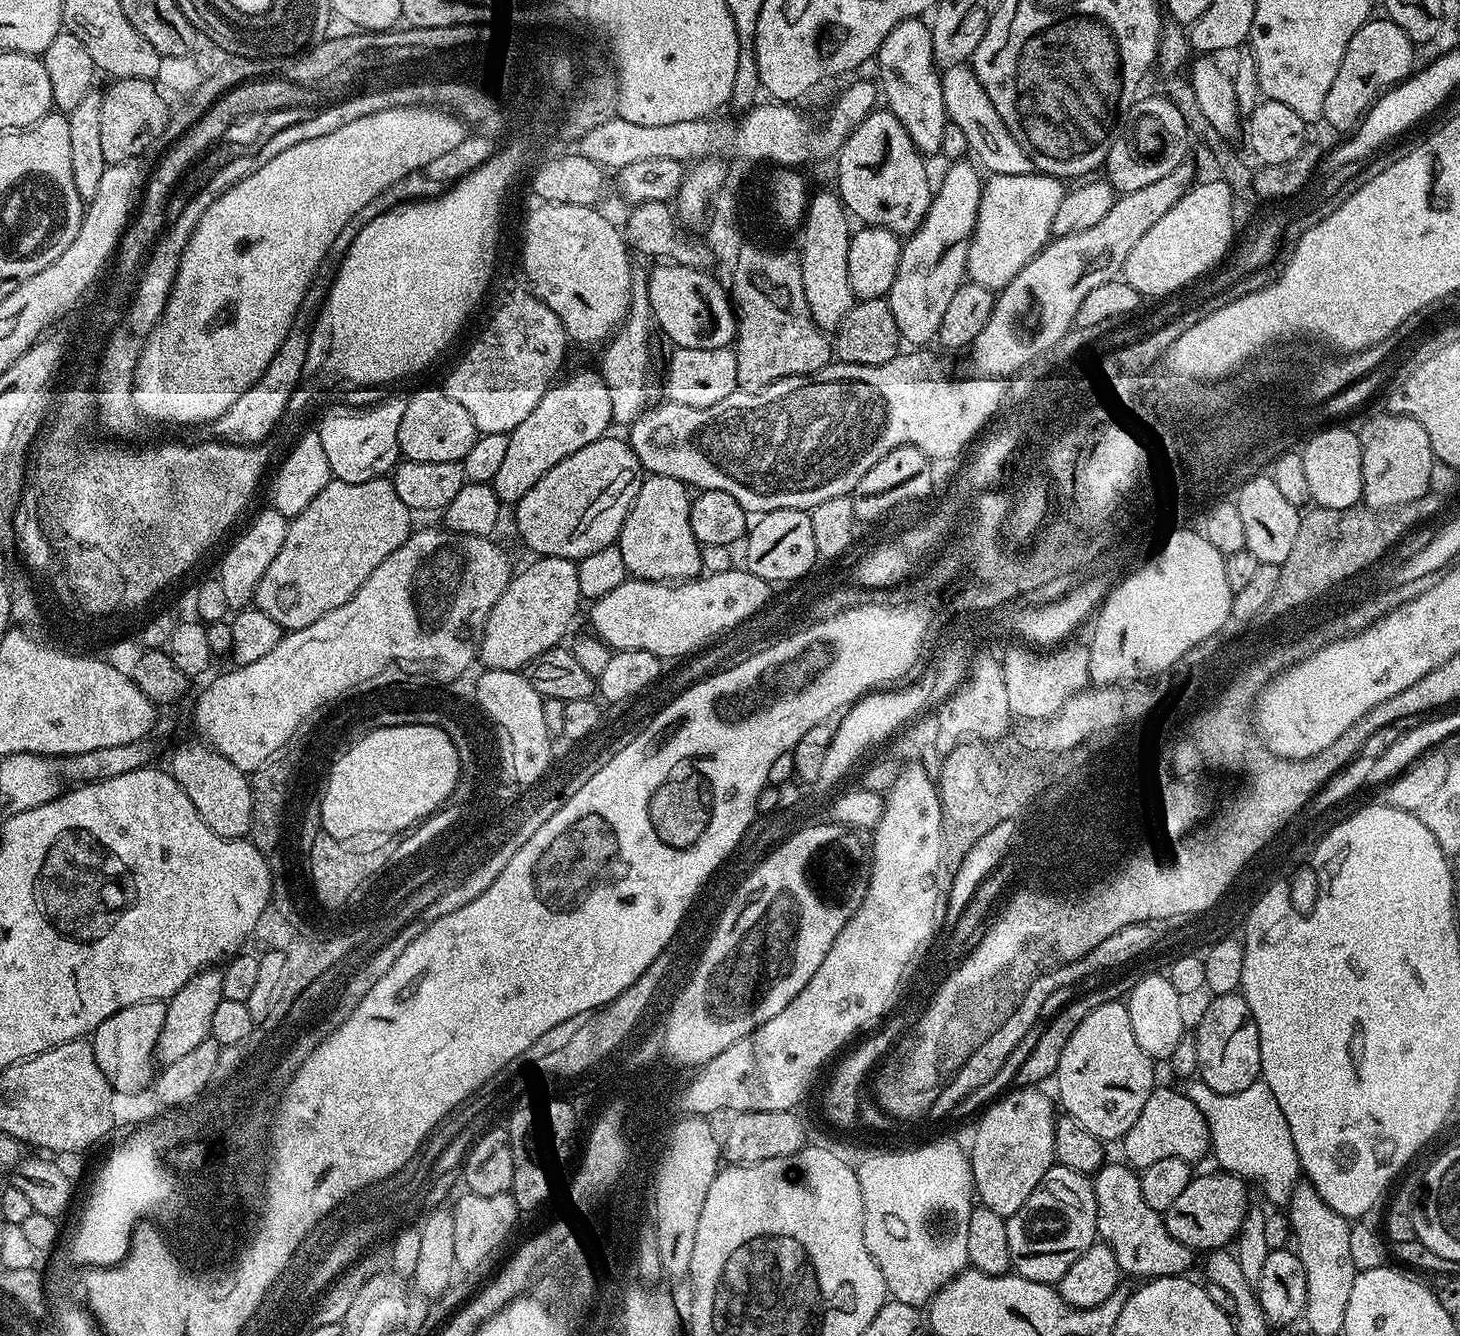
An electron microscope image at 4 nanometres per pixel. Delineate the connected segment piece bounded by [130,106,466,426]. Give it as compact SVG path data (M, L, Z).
M417 106L384 108L380 112L365 112L358 115L356 122L345 123L338 126L338 130L332 130L320 138L310 138L304 142L298 142L298 146L290 146L290 150L282 150L278 158L270 158L262 170L257 170L248 178L243 178L226 194L222 194L209 208L204 211L198 226L190 234L188 244L180 256L178 274L174 278L172 293L164 307L164 313L160 316L157 324L152 325L151 332L143 341L140 357L136 363L136 375L134 387L131 389L131 399L135 401L137 409L142 410L145 421L157 420L160 424L204 424L211 425L212 421L225 414L242 397L244 391L252 384L259 381L273 367L273 360L280 352L284 340L291 331L299 306L304 300L313 280L319 264L328 249L335 245L335 239L342 226L358 213L362 206L366 205L372 198L382 194L392 183L406 178L412 172L427 169L427 164L435 165L442 154L447 154L454 146L458 146L466 135L464 124L459 120L459 115L445 110L443 107Z

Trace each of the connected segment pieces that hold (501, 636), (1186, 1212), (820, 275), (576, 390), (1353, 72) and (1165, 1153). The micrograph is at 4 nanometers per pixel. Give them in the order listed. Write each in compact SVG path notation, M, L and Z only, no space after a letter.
M542 556L533 559L533 564L528 564L524 569L517 571L513 575L512 581L502 590L502 598L494 602L494 610L486 618L484 627L484 638L480 641L478 653L479 663L485 669L510 670L519 672L527 669L533 660L538 658L538 654L546 654L546 650L557 647L560 640L568 632L568 627L572 624L572 619L576 616L576 611L582 605L582 597L578 590L578 570L577 561L558 558L557 556Z
M1215 1171L1195 1175L1177 1201L1163 1213L1167 1232L1176 1241L1197 1252L1219 1251L1225 1249L1228 1243L1231 1245L1237 1239L1250 1207L1247 1183L1230 1172Z
M835 191L820 192L808 202L807 216L802 225L804 249L799 249L802 270L802 285L809 303L810 314L814 322L825 333L835 333L842 318L852 309L854 297L848 273L848 251L852 241L852 232L848 228L844 201Z
M599 371L576 372L565 384L553 383L548 393L522 418L518 427L507 433L510 447L506 450L506 458L502 462L502 470L492 479L492 488L496 491L501 505L514 506L562 458L570 458L570 454L578 454L582 446L599 440L613 427L611 416L610 390L600 376Z
M1370 18L1350 38L1346 54L1342 54L1342 66L1338 66L1338 74L1326 93L1323 123L1336 132L1351 133L1381 93L1407 80L1417 67L1417 49L1402 26L1387 18L1376 19Z
M1153 1087L1150 1098L1146 1098L1146 1106L1142 1106L1142 1114L1138 1114L1138 1122L1134 1122L1134 1126L1130 1126L1130 1130L1122 1137L1125 1156L1123 1159L1136 1170L1154 1166L1158 1158L1182 1158L1197 1162L1196 1160L1202 1159L1204 1155L1207 1157L1212 1147L1210 1130L1206 1126L1206 1118L1202 1118L1202 1110L1198 1110L1198 1106L1194 1106L1194 1102L1190 1102L1190 1098L1184 1095L1183 1091L1174 1092L1170 1088L1160 1087Z

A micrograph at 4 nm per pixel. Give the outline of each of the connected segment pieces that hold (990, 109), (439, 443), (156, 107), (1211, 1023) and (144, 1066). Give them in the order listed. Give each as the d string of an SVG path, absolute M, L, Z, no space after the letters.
M967 63L943 69L940 85L944 111L950 123L966 134L968 151L973 157L977 156L975 159L981 169L989 168L987 171L992 174L1033 175L1034 169L1026 150L1022 150L1014 134L1010 134L1006 122L1002 122L1002 114L994 110L994 102L990 102L986 90L982 90L982 82L978 82Z
M443 387L420 388L406 399L406 414L402 414L402 423L398 426L398 446L405 460L454 463L470 454L470 446L474 446L477 435L474 418L470 418L464 407L458 406Z
M117 80L109 85L102 92L102 154L108 165L137 159L143 148L157 143L170 115L160 97L161 89L152 80Z
M1231 992L1225 996L1212 996L1209 1001L1194 1033L1198 1076L1210 1090L1218 1090L1218 1094L1238 1094L1238 1090L1246 1090L1246 1086L1261 1079L1258 1026L1243 995Z
M147 1000L126 1006L126 1010L110 1014L110 1018L106 1018L106 1022L102 1022L102 1026L98 1026L92 1033L90 1043L98 1062L98 1070L106 1074L108 1083L115 1091L140 1092L152 1084L154 1069L148 1065L148 1059L153 1059L158 1034L162 1034L162 1022L166 1022L167 1009L167 1003L162 1000Z

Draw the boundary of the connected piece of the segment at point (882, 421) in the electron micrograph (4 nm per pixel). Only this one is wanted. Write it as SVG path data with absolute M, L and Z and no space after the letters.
M908 350L890 358L890 362L882 362L878 366L862 366L861 364L841 364L829 362L824 368L806 376L782 377L773 381L765 389L756 393L735 391L720 402L705 408L678 405L671 402L663 402L657 408L650 407L642 411L640 416L627 429L626 439L629 446L634 450L641 469L653 476L669 476L689 486L695 486L698 490L722 490L730 494L749 514L763 514L774 510L786 510L787 508L803 508L811 510L818 506L818 502L826 502L826 498L838 498L847 496L862 482L862 478L875 466L890 450L895 448L916 448L929 461L948 460L956 456L960 451L967 449L987 429L990 421L1001 410L1001 404L1006 399L1004 393L1005 381L991 376L972 374L969 380L948 380L944 368L928 353L928 350Z

